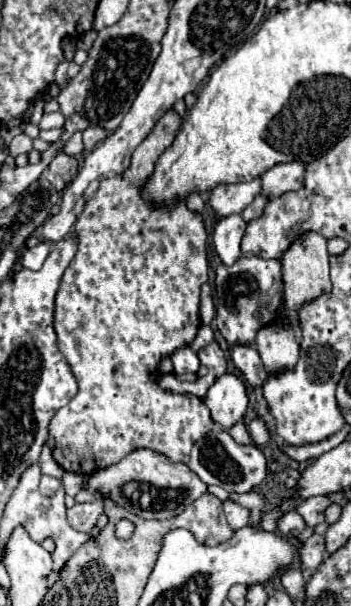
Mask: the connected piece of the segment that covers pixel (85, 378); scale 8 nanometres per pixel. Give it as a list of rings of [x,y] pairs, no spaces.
[[[167,111],[157,121],[157,125],[149,133],[149,137],[135,149],[129,169],[123,175],[119,175],[119,177],[111,177],[107,181],[101,181],[95,197],[91,197],[91,201],[85,205],[83,213],[79,215],[77,223],[73,225],[73,233],[77,235],[79,243],[77,243],[77,255],[73,257],[69,267],[65,269],[63,279],[61,279],[61,287],[57,291],[57,299],[55,299],[55,333],[57,333],[57,339],[59,339],[59,351],[65,355],[73,375],[77,377],[79,393],[71,399],[69,405],[65,405],[63,409],[59,409],[55,413],[55,417],[49,423],[49,439],[47,439],[47,447],[51,449],[53,459],[65,471],[89,475],[95,469],[105,469],[105,467],[109,467],[113,463],[119,463],[125,455],[129,455],[131,451],[137,451],[137,449],[151,449],[151,451],[157,451],[157,453],[165,455],[167,459],[175,461],[175,463],[189,463],[189,453],[191,453],[191,447],[195,445],[195,441],[201,439],[203,435],[207,435],[213,429],[211,413],[207,413],[207,407],[203,405],[203,401],[199,397],[171,393],[171,391],[165,391],[165,389],[159,387],[159,377],[161,377],[159,363],[161,363],[161,359],[163,357],[171,357],[181,347],[189,347],[193,343],[193,339],[195,339],[195,333],[199,329],[197,325],[201,325],[201,319],[199,319],[199,291],[201,291],[201,285],[207,283],[207,255],[205,255],[207,231],[205,231],[201,213],[195,213],[195,211],[187,209],[185,199],[179,199],[175,205],[157,205],[157,203],[147,201],[147,199],[141,197],[141,189],[145,187],[145,183],[153,175],[157,159],[161,157],[161,153],[165,149],[169,149],[173,145],[179,129],[181,129],[181,117],[175,111]]]

